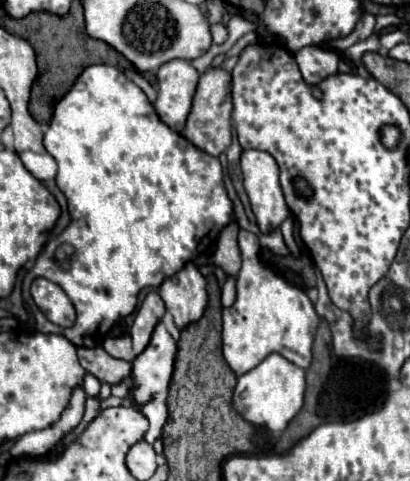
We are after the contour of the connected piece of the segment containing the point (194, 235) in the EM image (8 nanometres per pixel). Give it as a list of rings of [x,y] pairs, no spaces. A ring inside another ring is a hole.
[[[100,63],[82,71],[72,89],[58,101],[44,135],[44,147],[58,163],[56,183],[68,199],[72,223],[64,233],[46,243],[34,267],[24,277],[22,297],[40,333],[58,333],[68,337],[76,347],[94,347],[104,341],[104,335],[118,319],[128,317],[136,309],[138,293],[144,287],[160,285],[166,277],[180,271],[184,263],[196,259],[200,241],[226,227],[234,209],[222,181],[220,161],[204,155],[204,151],[160,121],[144,91],[112,65]],[[36,277],[44,277],[66,289],[78,313],[74,327],[56,327],[40,315],[38,307],[32,307],[30,283]]]

